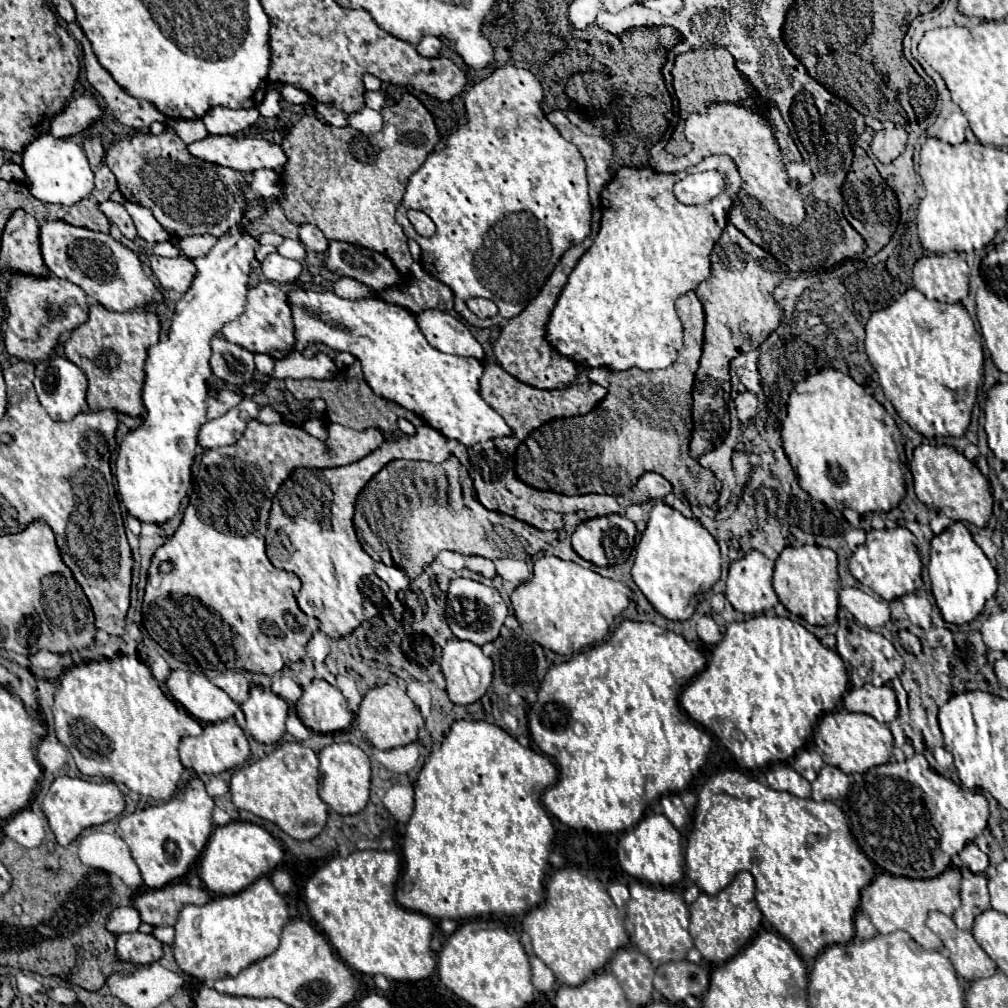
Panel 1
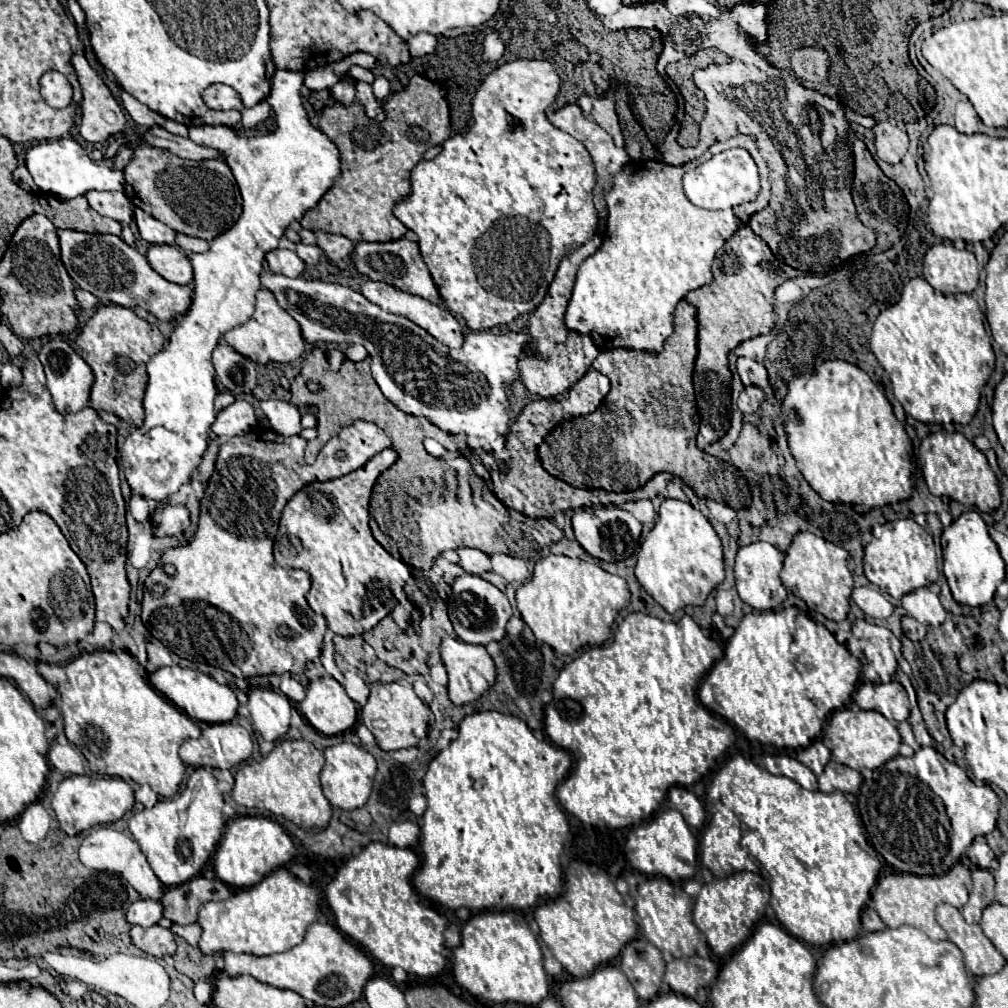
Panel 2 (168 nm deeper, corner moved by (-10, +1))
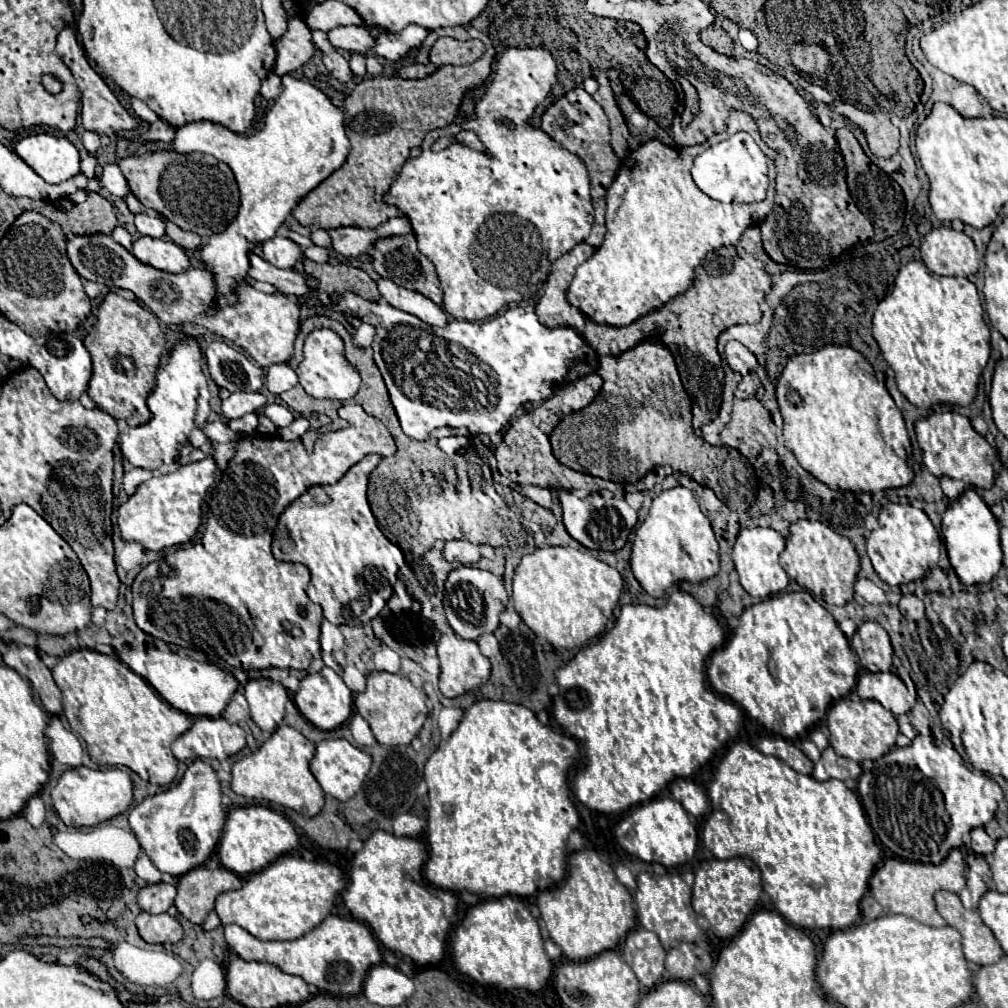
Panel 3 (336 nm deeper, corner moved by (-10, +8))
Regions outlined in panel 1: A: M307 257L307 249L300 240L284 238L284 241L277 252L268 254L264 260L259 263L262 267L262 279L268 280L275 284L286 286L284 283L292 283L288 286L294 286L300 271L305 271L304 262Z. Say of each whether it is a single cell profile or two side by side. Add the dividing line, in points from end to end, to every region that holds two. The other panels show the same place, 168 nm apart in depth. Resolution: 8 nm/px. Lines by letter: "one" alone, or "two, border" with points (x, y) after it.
A: two, border (276, 252), (290, 258), (303, 263)

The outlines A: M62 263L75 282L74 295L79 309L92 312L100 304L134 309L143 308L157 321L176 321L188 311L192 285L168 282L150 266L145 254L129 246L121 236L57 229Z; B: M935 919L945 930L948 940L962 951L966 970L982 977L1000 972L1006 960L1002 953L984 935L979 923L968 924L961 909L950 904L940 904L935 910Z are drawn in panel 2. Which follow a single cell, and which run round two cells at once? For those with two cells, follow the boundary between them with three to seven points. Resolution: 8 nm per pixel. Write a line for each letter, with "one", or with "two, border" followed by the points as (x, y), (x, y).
A: two, border (76, 286), (89, 291), (100, 303)
B: one

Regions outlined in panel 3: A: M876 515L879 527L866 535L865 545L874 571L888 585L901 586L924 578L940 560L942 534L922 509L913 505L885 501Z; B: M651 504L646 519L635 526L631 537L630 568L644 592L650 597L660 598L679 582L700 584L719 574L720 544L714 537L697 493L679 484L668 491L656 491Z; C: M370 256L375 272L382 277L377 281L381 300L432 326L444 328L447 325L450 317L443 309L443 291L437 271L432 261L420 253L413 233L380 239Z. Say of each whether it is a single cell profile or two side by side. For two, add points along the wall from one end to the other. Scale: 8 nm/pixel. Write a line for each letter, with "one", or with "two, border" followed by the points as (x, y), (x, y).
A: one
B: one
C: two, border (382, 278), (391, 278), (396, 283), (410, 290), (421, 292), (442, 306)

